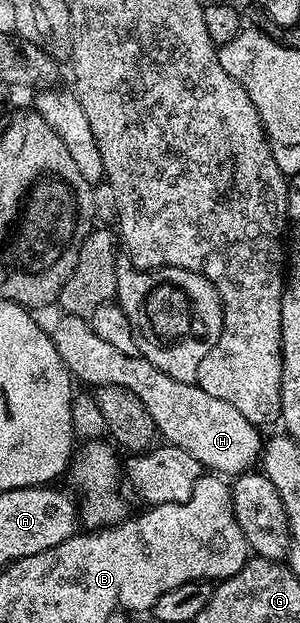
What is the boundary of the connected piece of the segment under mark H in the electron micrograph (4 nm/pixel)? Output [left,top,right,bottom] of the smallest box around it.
[50,315,264,477]

